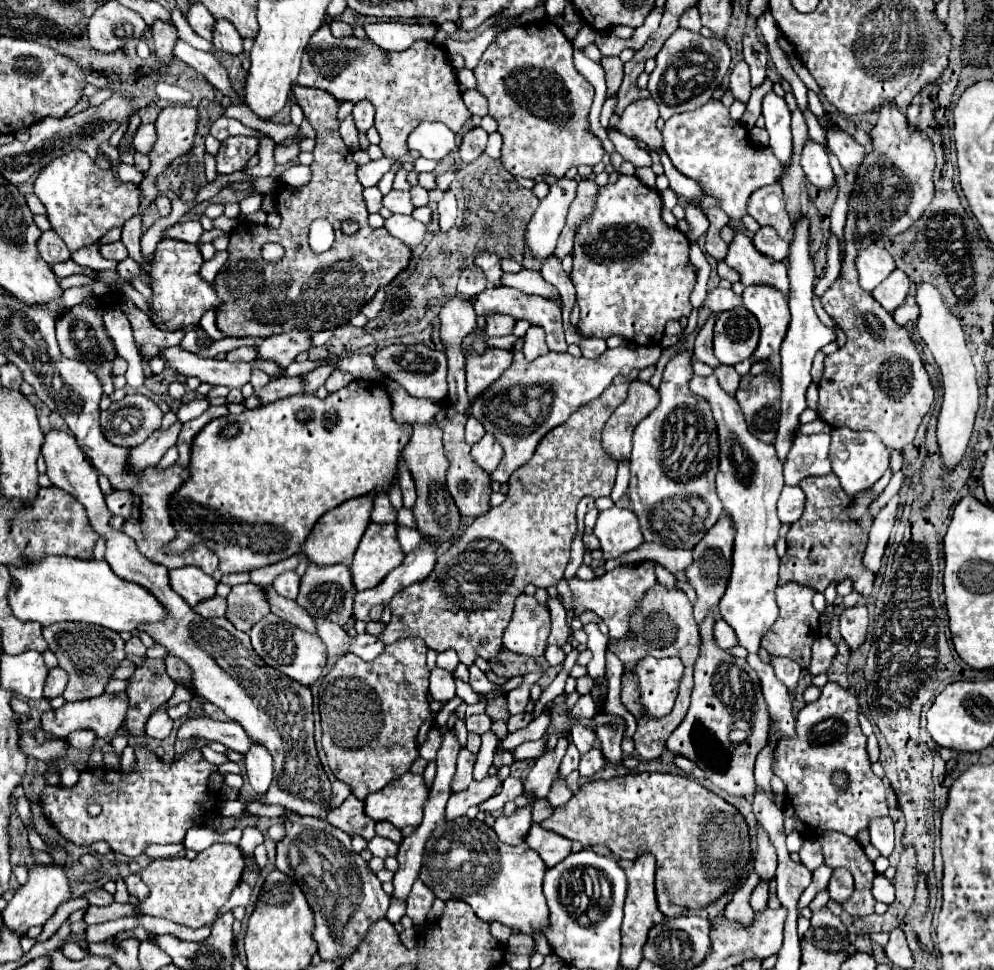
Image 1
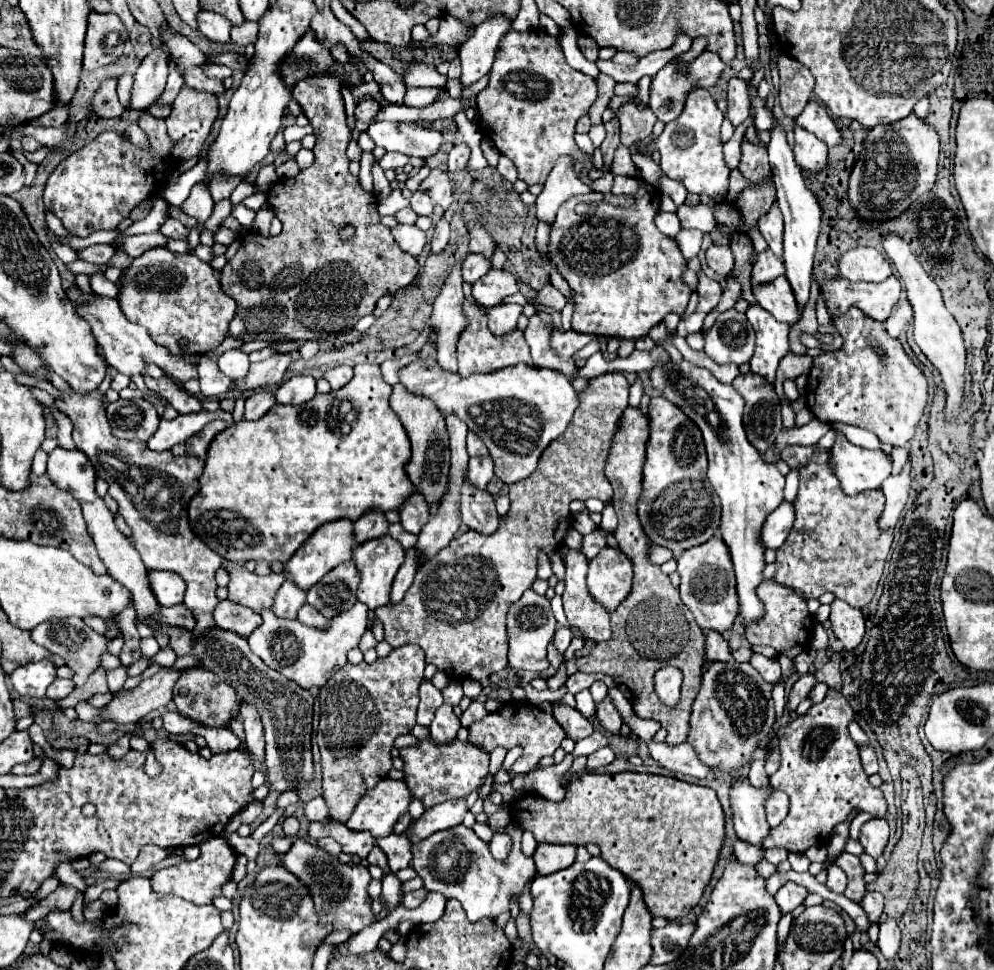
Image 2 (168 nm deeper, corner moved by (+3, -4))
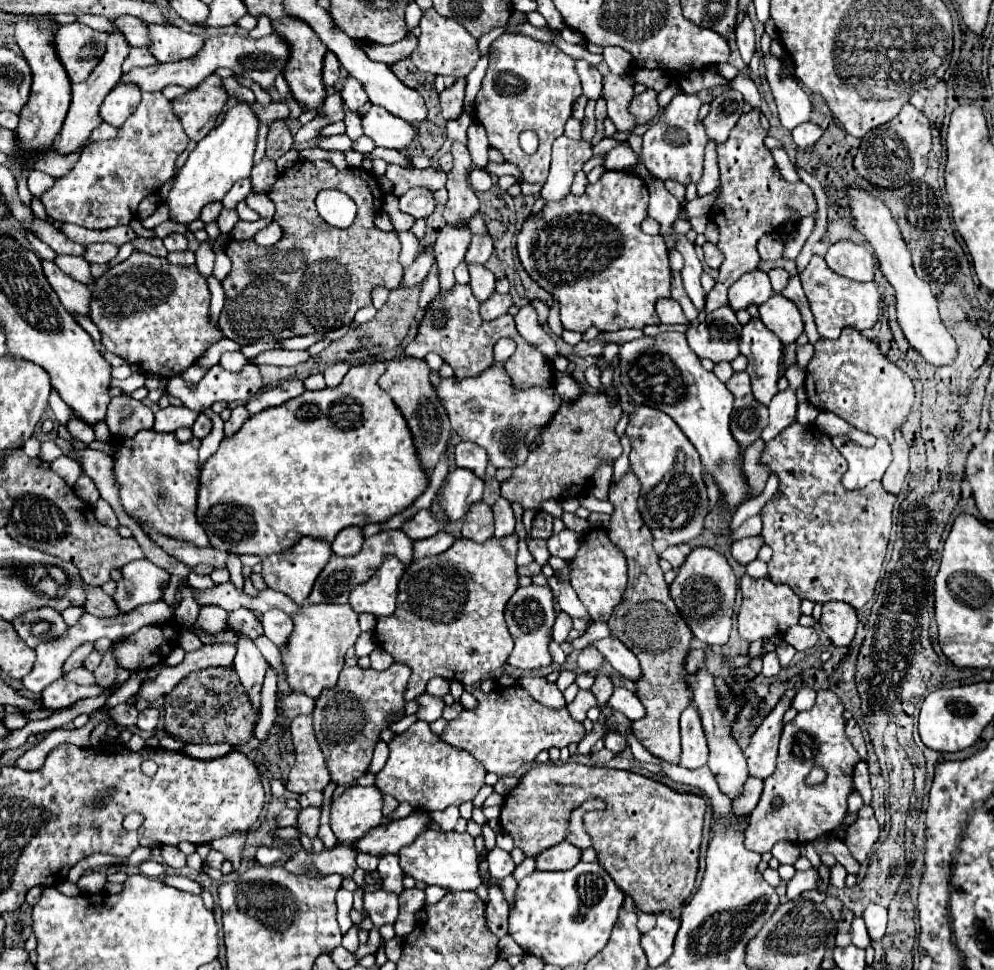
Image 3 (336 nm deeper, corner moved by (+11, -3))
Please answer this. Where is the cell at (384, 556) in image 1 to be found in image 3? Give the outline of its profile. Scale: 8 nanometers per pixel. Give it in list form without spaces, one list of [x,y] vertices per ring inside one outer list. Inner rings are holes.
[[[385,556],[377,572],[365,582],[353,588],[349,596],[349,604],[357,614],[369,612],[373,616],[391,616],[395,612],[397,584],[401,574],[405,572],[405,564],[395,556]]]

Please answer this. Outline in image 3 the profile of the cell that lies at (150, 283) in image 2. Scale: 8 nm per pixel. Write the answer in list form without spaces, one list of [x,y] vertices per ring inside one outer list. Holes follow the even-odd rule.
[[[135,250],[125,262],[107,270],[91,288],[91,312],[89,318],[101,330],[103,346],[125,358],[129,364],[141,366],[147,374],[161,378],[171,378],[187,370],[195,360],[215,342],[223,338],[223,332],[211,324],[209,314],[211,294],[207,288],[207,278],[199,274],[197,266],[177,266],[167,258],[151,256],[147,252]]]

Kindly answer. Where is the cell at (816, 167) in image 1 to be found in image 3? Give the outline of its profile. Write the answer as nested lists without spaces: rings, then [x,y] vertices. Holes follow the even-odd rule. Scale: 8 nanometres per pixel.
[[[813,122],[809,124],[801,124],[801,128],[793,130],[793,140],[797,144],[797,148],[811,148],[819,138],[821,138],[821,128]]]

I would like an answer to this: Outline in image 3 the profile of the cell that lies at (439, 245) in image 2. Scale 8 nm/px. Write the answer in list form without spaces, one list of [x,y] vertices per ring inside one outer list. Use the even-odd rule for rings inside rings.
[[[429,244],[425,250],[421,250],[419,258],[405,270],[405,276],[403,276],[405,286],[419,284],[427,276],[429,268],[433,266],[433,262],[435,262],[435,248],[433,248],[433,244]]]

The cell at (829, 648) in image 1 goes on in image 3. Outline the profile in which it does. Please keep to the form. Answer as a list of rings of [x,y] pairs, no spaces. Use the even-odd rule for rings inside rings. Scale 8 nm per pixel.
[[[781,698],[773,712],[761,722],[761,726],[751,736],[749,746],[745,748],[745,760],[749,766],[749,774],[757,778],[767,778],[775,770],[777,760],[777,744],[783,728],[783,714],[791,706],[789,698]]]

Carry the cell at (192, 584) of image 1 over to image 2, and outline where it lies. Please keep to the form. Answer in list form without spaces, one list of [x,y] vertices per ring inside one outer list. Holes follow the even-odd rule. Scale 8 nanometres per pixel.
[[[149,571],[147,579],[149,579],[151,591],[157,597],[157,603],[161,603],[163,607],[183,603],[185,581],[177,573],[173,573],[173,571]]]

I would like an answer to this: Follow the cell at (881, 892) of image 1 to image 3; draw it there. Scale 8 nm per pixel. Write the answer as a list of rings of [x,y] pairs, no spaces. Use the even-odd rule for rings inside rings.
[[[861,918],[853,920],[853,924],[851,924],[851,936],[853,936],[853,944],[857,948],[867,948],[871,944],[867,928],[865,928],[865,922]]]

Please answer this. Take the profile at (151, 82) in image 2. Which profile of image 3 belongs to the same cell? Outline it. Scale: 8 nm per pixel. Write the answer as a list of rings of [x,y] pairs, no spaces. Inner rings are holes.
[[[119,82],[101,104],[101,118],[111,126],[121,128],[141,102],[141,90],[135,84]]]

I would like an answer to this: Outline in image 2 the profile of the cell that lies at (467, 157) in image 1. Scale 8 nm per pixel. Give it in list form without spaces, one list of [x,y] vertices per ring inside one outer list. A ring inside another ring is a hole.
[[[465,143],[453,145],[449,151],[449,171],[455,173],[455,171],[465,169],[467,161],[469,161],[469,147]]]

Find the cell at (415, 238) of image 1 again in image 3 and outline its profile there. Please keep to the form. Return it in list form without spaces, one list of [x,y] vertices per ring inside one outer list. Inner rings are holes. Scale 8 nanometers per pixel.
[[[407,230],[407,232],[395,232],[395,234],[397,234],[399,242],[401,242],[399,262],[403,264],[403,268],[407,268],[419,256],[419,240],[417,240],[417,236],[411,230]]]

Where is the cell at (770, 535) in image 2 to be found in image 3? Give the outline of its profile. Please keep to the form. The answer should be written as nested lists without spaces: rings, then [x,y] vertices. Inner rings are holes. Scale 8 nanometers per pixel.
[[[749,536],[749,538],[741,538],[731,546],[731,554],[737,562],[741,564],[749,564],[751,560],[757,558],[759,548],[765,544],[763,536]]]

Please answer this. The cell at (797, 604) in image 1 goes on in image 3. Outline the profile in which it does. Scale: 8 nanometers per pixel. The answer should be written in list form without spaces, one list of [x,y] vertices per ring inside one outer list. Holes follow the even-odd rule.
[[[747,574],[741,578],[739,586],[743,592],[743,604],[741,604],[739,616],[737,616],[737,628],[739,628],[741,640],[755,642],[755,640],[767,640],[773,636],[783,638],[785,632],[799,622],[801,600],[795,596],[795,592],[789,586],[775,584],[769,578],[757,580],[757,578],[751,578]]]

